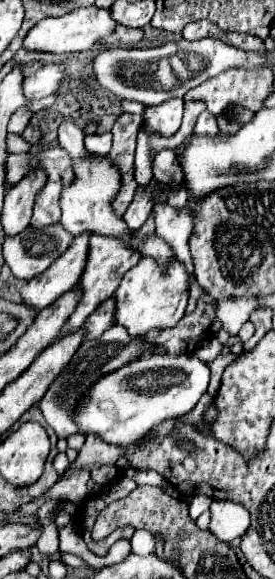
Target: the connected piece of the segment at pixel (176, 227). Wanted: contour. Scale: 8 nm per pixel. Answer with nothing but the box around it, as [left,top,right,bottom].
[153,203,194,281]

